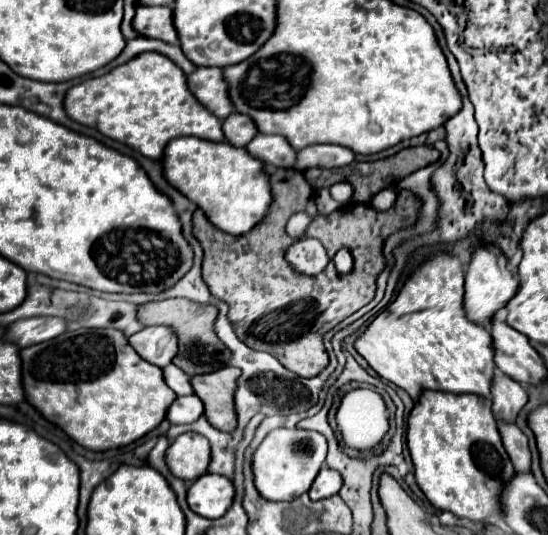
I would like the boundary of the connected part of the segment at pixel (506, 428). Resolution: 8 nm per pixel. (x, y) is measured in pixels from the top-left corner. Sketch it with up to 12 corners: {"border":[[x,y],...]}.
{"border":[[499,423],[513,467],[529,471],[527,437],[515,423]]}

